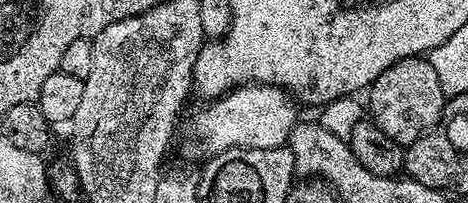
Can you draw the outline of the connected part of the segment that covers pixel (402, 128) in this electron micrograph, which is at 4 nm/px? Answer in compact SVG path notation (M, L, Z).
M426 57L396 61L396 65L384 69L384 73L370 84L369 95L369 118L378 126L380 133L388 133L392 141L403 145L415 143L422 135L434 130L442 122L448 107L448 97L442 91L440 77L436 77L436 69L432 69Z

